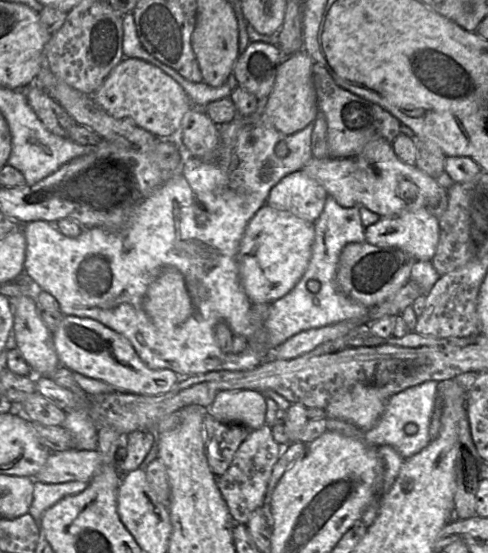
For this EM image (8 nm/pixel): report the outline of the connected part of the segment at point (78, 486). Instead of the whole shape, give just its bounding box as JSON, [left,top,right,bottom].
[29,480,87,524]

